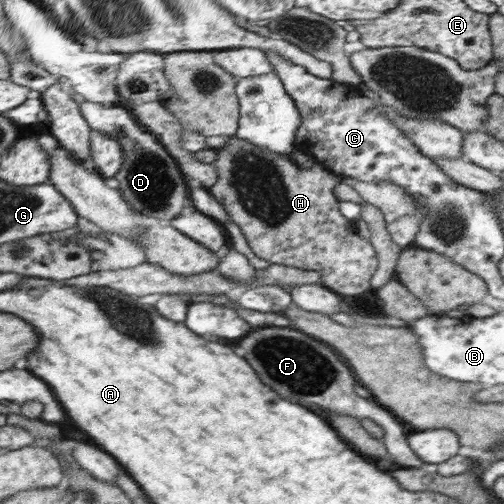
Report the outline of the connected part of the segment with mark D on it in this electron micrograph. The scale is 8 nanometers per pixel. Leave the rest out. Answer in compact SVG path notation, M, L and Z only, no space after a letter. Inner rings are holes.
M76 97L75 101L91 131L97 130L117 140L117 144L121 146L123 163L114 178L119 182L117 188L119 188L121 198L131 210L138 216L143 214L157 220L170 220L179 215L185 206L191 205L187 197L185 176L180 171L178 163L158 142L154 134L140 126L129 108L117 106L103 108L101 104L85 102L80 97Z

